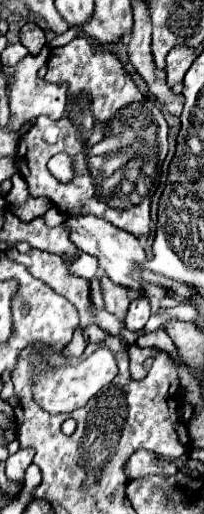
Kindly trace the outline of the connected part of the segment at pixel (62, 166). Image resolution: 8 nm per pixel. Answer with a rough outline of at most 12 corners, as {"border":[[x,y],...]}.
{"border":[[67,153],[51,157],[47,169],[61,183],[73,179]]}

